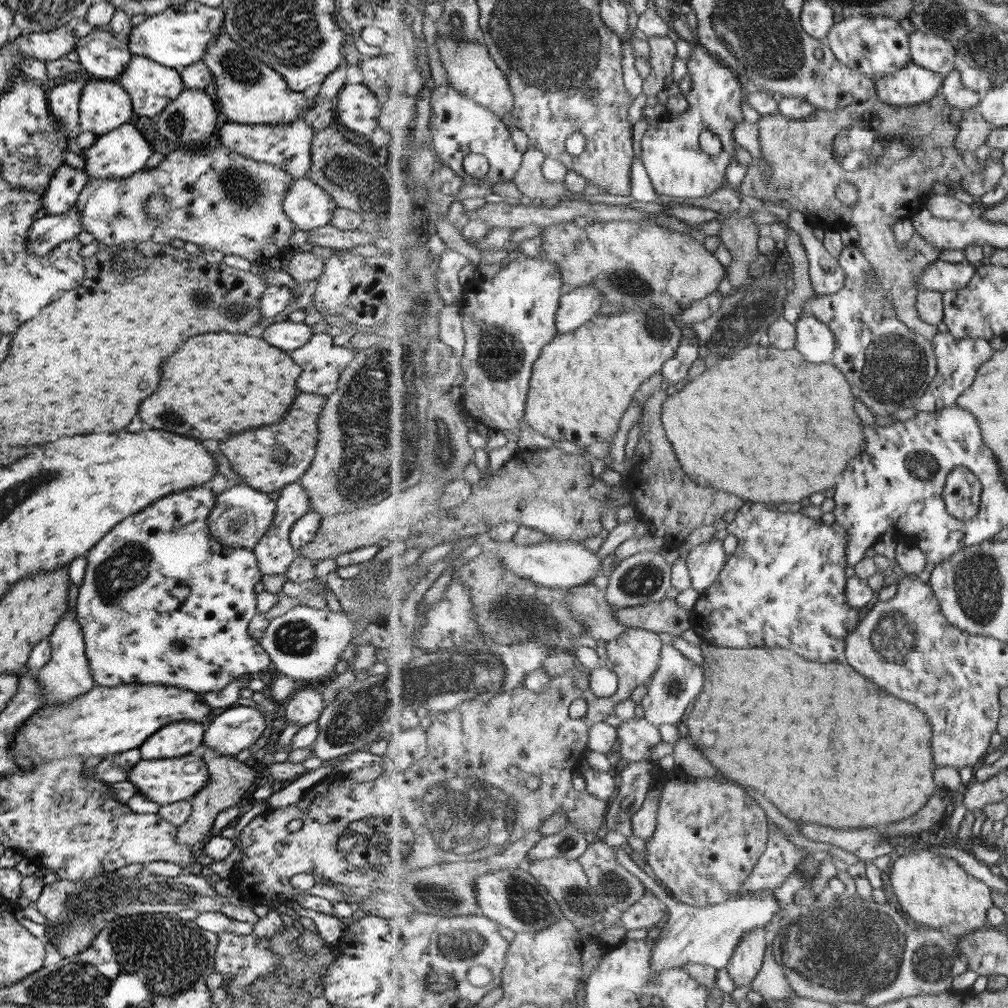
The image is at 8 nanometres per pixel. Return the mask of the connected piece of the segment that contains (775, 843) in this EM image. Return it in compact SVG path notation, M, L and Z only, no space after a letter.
M771 824L766 853L755 866L746 884L736 894L743 896L748 892L779 888L789 878L789 874L795 873L802 866L801 863L806 858L807 852L787 840L785 832L777 824Z

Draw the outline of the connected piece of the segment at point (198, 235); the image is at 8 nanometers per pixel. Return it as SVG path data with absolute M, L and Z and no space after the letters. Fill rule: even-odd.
M205 143L193 150L185 149L182 152L181 149L175 149L156 167L145 167L131 177L89 179L80 190L75 206L80 214L82 230L106 246L135 248L149 241L168 244L169 240L179 238L184 243L196 244L201 250L217 250L225 256L235 254L250 263L267 262L287 250L287 240L296 229L282 209L283 198L292 181L290 174L275 165L257 162L221 145L215 147ZM152 194L166 196L168 208L163 220L151 218L143 210L144 202Z

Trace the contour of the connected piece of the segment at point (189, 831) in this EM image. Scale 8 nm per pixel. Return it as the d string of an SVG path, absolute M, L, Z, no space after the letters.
M205 746L200 758L203 759L209 780L207 780L207 783L203 783L195 796L191 797L191 814L183 825L176 828L177 833L175 833L174 838L177 846L181 846L182 849L187 851L193 846L204 844L207 838L212 835L212 825L219 812L236 806L243 793L253 782L253 775L255 774L249 766L237 761L233 755L227 756L216 753L215 750L207 746Z

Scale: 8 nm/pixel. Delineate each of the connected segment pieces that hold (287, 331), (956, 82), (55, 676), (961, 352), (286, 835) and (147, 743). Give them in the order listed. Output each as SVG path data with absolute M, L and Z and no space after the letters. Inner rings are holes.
M284 320L269 324L260 338L275 348L289 352L307 342L311 336L313 334L309 326L304 323Z
M956 69L944 77L941 91L946 96L949 106L962 112L978 109L981 102L979 93L965 88L965 84L961 80L961 72Z
M66 608L57 619L47 639L50 644L50 659L41 668L34 671L40 685L44 688L42 706L66 703L91 690L95 684L86 665L88 660L84 655L84 642L79 623L76 621L76 610L70 611Z
M950 333L936 334L931 342L939 372L927 389L926 395L914 406L916 412L935 412L957 406L958 398L973 384L979 374L979 368L989 362L997 352L986 339L957 339Z
M639 627L626 628L618 639L606 641L608 658L604 665L618 676L619 688L613 696L600 697L591 692L592 688L587 688L589 680L583 680L583 684L579 686L581 688L579 696L583 696L588 704L584 717L571 718L569 714L559 714L559 698L567 700L565 704L571 704L577 694L577 690L567 694L559 692L560 675L552 677L549 688L539 693L528 690L522 685L509 692L501 691L499 696L488 701L466 700L458 707L445 709L427 717L413 743L407 749L400 751L398 757L385 770L360 778L359 782L349 782L347 778L318 782L307 789L298 802L289 804L287 808L269 811L259 809L251 813L243 822L237 824L241 830L237 839L241 858L238 868L233 872L236 876L234 883L232 883L233 873L230 877L232 889L245 904L252 902L274 906L293 901L295 896L303 894L321 897L331 903L343 900L356 910L356 902L363 898L363 887L360 885L335 882L335 885L331 886L330 883L317 882L307 890L299 890L293 888L289 880L293 874L299 872L309 874L313 862L344 862L347 868L339 872L339 878L343 878L341 874L347 872L351 874L351 870L363 874L363 868L367 864L383 866L385 862L414 862L415 846L417 850L421 846L429 846L429 854L431 850L435 852L435 846L443 846L447 850L455 850L452 852L453 857L455 854L466 855L465 863L472 862L482 854L487 857L496 855L497 849L515 844L516 839L524 837L525 834L538 832L543 822L547 822L552 814L560 811L567 816L567 825L575 826L577 832L593 833L599 837L606 825L609 806L595 796L577 792L573 788L573 773L578 771L579 763L590 751L588 738L591 728L613 714L617 702L629 699L631 694L640 691L645 684L649 684L659 668L663 647L659 633ZM513 766L539 778L541 782L539 788L531 790L527 786L525 773L513 776L511 774ZM291 820L302 821L301 827L296 832L287 831L286 826Z
M187 719L160 726L138 746L140 758L157 760L189 754L202 744L204 729L204 724Z

